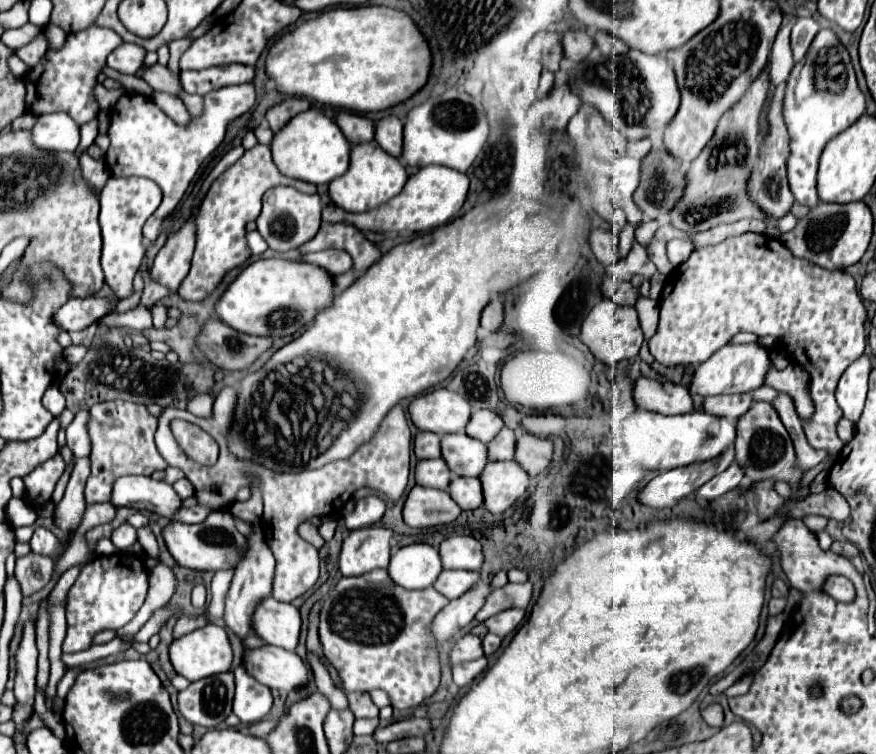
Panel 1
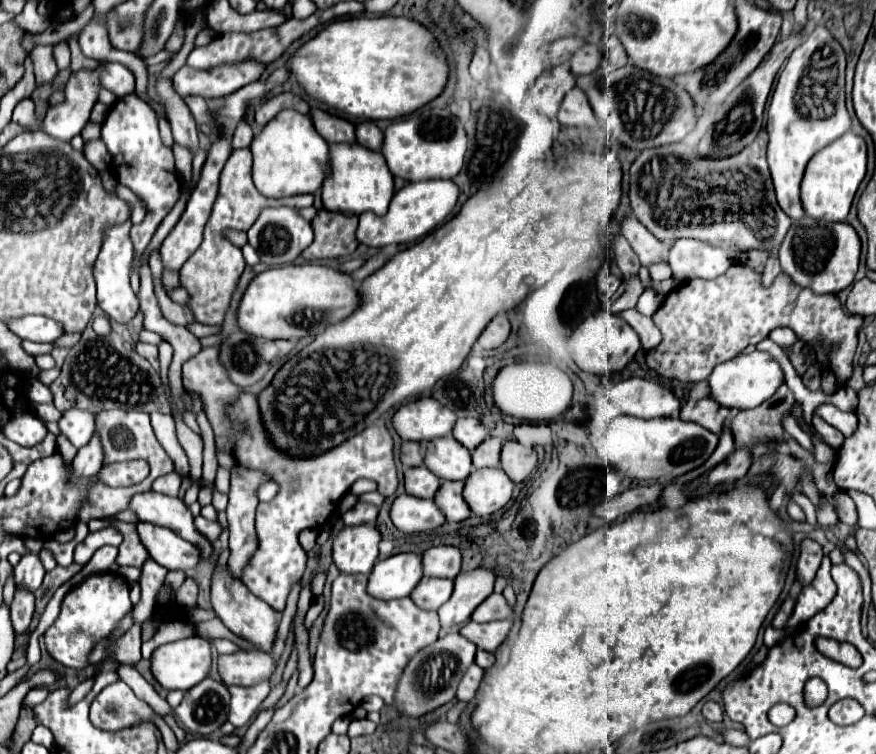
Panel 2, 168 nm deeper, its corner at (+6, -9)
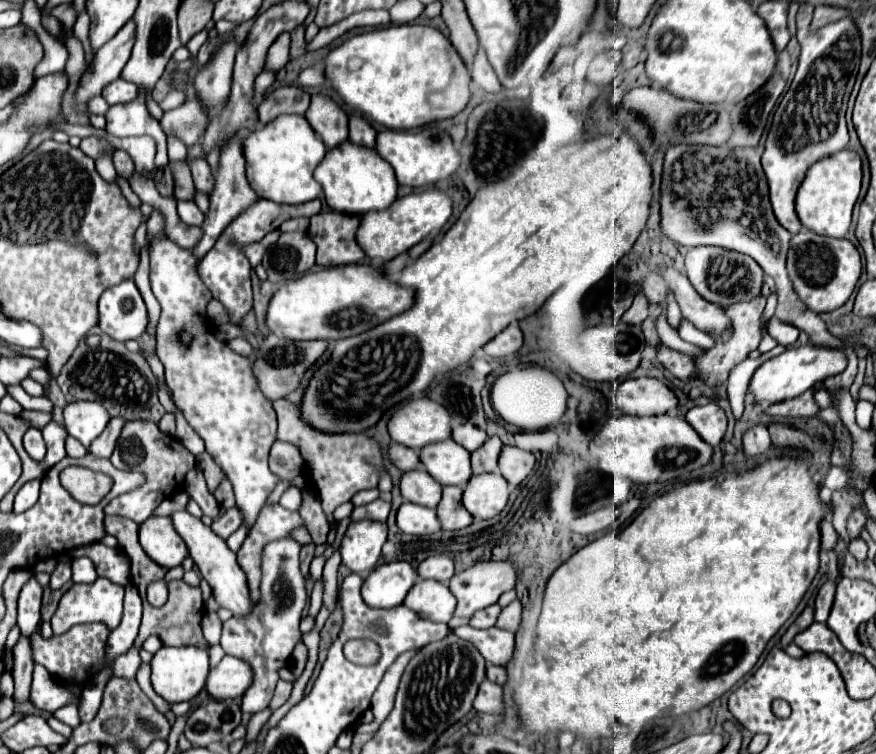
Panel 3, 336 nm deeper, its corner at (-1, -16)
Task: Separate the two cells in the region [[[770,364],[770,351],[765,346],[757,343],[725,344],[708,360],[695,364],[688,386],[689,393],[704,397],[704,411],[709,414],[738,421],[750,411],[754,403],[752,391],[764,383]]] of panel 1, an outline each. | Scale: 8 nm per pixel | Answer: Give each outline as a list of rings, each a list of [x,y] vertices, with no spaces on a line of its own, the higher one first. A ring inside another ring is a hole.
[[[757,343],[725,344],[719,348],[708,360],[695,364],[694,372],[688,386],[691,395],[708,397],[722,394],[738,394],[755,391],[766,379],[766,372],[770,367],[769,348]]]
[[[752,393],[722,394],[704,397],[704,411],[738,421],[754,403]]]

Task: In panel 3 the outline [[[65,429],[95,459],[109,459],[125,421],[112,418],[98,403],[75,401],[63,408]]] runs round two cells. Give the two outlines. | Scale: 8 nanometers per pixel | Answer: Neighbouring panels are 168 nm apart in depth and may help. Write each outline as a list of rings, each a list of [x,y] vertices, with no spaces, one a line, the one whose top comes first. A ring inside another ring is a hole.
[[[88,401],[67,404],[63,408],[63,416],[67,435],[76,438],[87,449],[102,435],[111,420],[105,408]]]
[[[112,418],[108,421],[106,429],[102,431],[102,435],[92,441],[87,449],[89,455],[95,459],[109,459],[113,454],[115,444],[125,421],[121,418]]]

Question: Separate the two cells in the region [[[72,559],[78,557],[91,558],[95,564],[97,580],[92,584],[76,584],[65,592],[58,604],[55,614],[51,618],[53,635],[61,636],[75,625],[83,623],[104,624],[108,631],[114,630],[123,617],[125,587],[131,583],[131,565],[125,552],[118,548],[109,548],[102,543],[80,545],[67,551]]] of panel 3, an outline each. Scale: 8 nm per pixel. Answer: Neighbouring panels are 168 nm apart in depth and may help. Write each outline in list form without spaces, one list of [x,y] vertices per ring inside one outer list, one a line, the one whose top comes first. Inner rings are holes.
[[[102,543],[80,545],[67,551],[72,559],[91,558],[95,564],[97,577],[111,580],[114,584],[125,586],[131,583],[131,565],[125,552],[118,548],[109,548]]]
[[[97,577],[92,584],[76,584],[65,592],[58,604],[55,614],[51,618],[53,635],[61,636],[75,625],[83,623],[104,624],[108,631],[114,630],[123,617],[125,586],[114,584],[111,580]]]

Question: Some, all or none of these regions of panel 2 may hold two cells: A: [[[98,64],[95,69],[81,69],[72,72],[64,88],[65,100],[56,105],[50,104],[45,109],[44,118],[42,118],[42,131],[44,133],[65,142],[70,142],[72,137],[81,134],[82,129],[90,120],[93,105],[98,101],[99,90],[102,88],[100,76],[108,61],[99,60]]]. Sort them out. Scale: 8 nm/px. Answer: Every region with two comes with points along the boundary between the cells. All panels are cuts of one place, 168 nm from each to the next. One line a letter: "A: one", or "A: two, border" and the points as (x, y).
A: one

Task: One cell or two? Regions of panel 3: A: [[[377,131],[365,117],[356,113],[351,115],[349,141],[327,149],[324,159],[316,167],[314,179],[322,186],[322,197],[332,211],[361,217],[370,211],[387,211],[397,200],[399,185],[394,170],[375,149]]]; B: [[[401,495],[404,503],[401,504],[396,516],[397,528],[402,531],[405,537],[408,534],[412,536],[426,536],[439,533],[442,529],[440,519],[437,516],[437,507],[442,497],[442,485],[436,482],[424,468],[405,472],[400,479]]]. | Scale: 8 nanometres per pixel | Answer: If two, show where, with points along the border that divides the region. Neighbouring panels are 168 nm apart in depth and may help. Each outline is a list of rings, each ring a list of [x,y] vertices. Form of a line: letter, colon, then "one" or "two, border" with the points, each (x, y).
A: two, border (348, 141), (361, 146), (374, 149)
B: two, border (404, 501), (412, 501), (416, 504), (436, 509)

